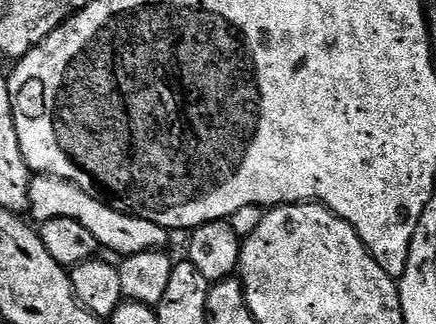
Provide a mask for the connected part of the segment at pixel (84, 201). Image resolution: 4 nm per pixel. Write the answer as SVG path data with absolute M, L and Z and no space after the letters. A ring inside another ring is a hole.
M35 174L31 178L28 215L38 225L53 219L80 221L80 225L84 225L84 229L88 229L88 233L94 235L99 248L106 250L107 247L108 250L115 251L118 257L157 251L165 248L167 246L165 243L172 238L171 232L167 228L156 225L156 221L148 221L135 215L125 215L122 211L112 209L95 195L90 195L84 189L80 189L75 183L70 183L55 175Z

